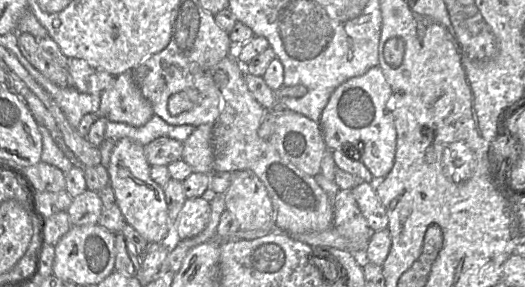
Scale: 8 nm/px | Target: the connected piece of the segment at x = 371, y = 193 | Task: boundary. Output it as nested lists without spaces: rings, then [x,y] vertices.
[[[362,181],[351,192],[373,232],[388,228],[389,220],[385,207],[379,200],[374,188],[368,182]]]

